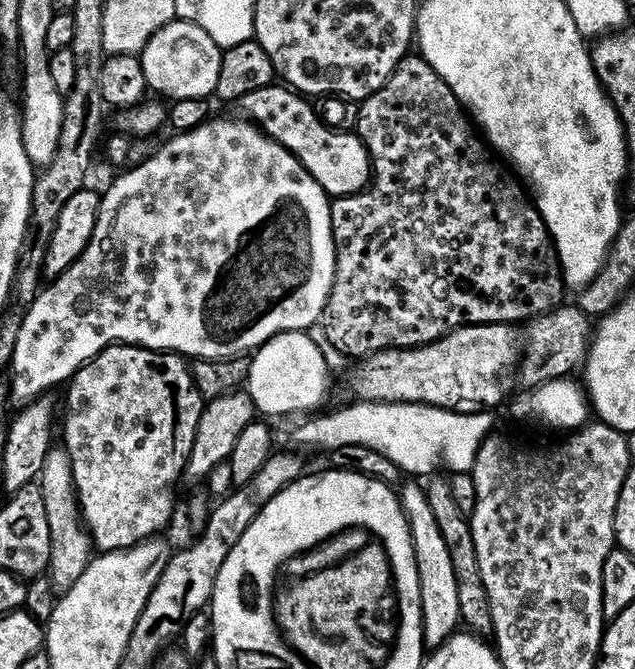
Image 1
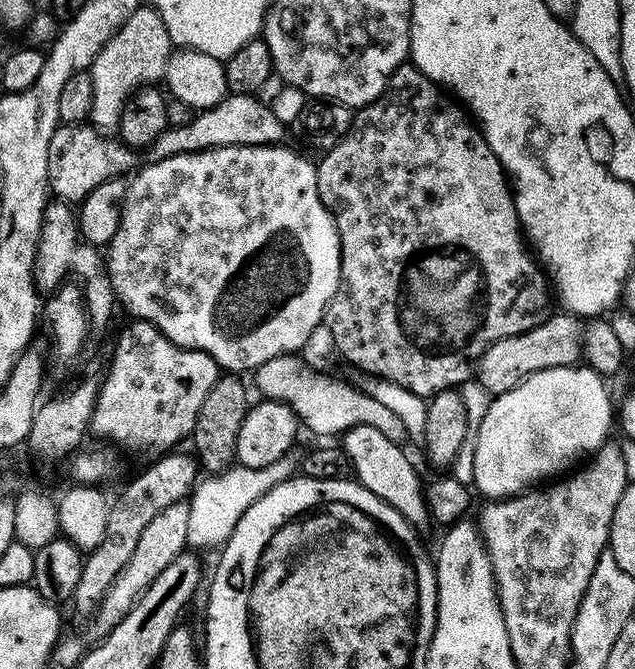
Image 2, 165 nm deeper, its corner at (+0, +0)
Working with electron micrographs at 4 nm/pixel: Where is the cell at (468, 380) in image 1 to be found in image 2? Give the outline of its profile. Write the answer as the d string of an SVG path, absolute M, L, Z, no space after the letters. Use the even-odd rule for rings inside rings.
M571 314L549 315L534 330L514 334L494 342L480 355L474 369L478 381L485 391L493 397L514 390L526 378L551 368L570 368L581 359L584 343L584 324ZM577 359L577 360L576 360Z

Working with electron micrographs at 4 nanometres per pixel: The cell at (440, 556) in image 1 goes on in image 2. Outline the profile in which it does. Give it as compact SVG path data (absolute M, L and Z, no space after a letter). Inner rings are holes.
M363 424L344 433L342 447L348 455L355 479L363 488L382 498L382 502L386 502L394 510L398 510L398 514L402 514L402 518L406 518L406 522L410 522L413 528L424 530L424 527L430 524L428 503L424 500L425 485L422 480L420 484L420 476L401 445L390 442L390 438L382 434L382 430L374 430L374 426Z

